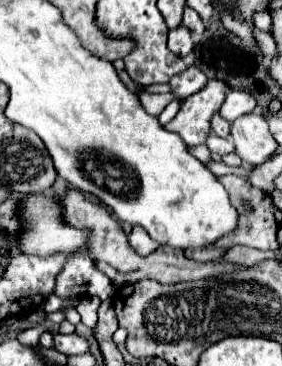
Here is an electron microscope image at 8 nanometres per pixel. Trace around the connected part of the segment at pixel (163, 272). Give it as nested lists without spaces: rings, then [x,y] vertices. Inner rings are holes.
[[[68,187],[64,191],[64,195],[58,197],[62,211],[64,211],[64,221],[68,225],[74,225],[78,229],[88,229],[90,231],[90,245],[88,245],[88,255],[94,259],[94,263],[98,265],[98,269],[116,285],[130,285],[136,283],[140,279],[156,279],[160,283],[180,283],[180,281],[196,281],[196,279],[206,279],[218,273],[228,273],[228,271],[236,271],[242,267],[228,267],[228,263],[198,263],[192,261],[188,257],[184,257],[182,249],[174,249],[174,247],[160,247],[154,253],[150,253],[148,257],[140,257],[138,253],[134,253],[134,249],[128,243],[128,237],[122,229],[122,225],[112,219],[112,215],[92,203],[90,199],[84,197],[84,193]]]

